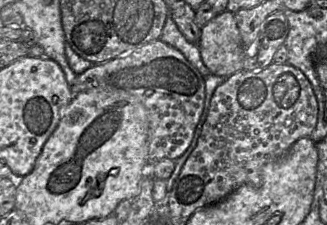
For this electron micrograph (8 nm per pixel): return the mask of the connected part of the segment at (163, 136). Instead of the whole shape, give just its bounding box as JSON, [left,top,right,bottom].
[73,39,205,165]

